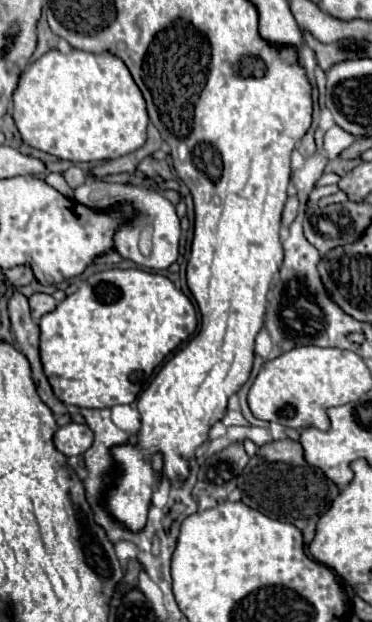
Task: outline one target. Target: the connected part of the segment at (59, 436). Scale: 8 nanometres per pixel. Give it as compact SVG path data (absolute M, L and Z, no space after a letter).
M69 422L55 432L55 446L65 456L79 456L93 444L93 430L87 424Z

